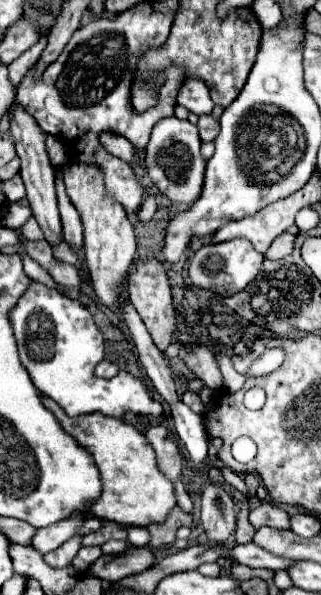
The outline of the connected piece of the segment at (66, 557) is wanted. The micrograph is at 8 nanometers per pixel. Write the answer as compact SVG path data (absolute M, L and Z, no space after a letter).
M75 536L75 538L69 538L65 544L61 544L59 548L47 552L43 558L53 566L53 568L63 568L67 564L73 562L77 550L81 548L81 542L83 542L83 536Z

